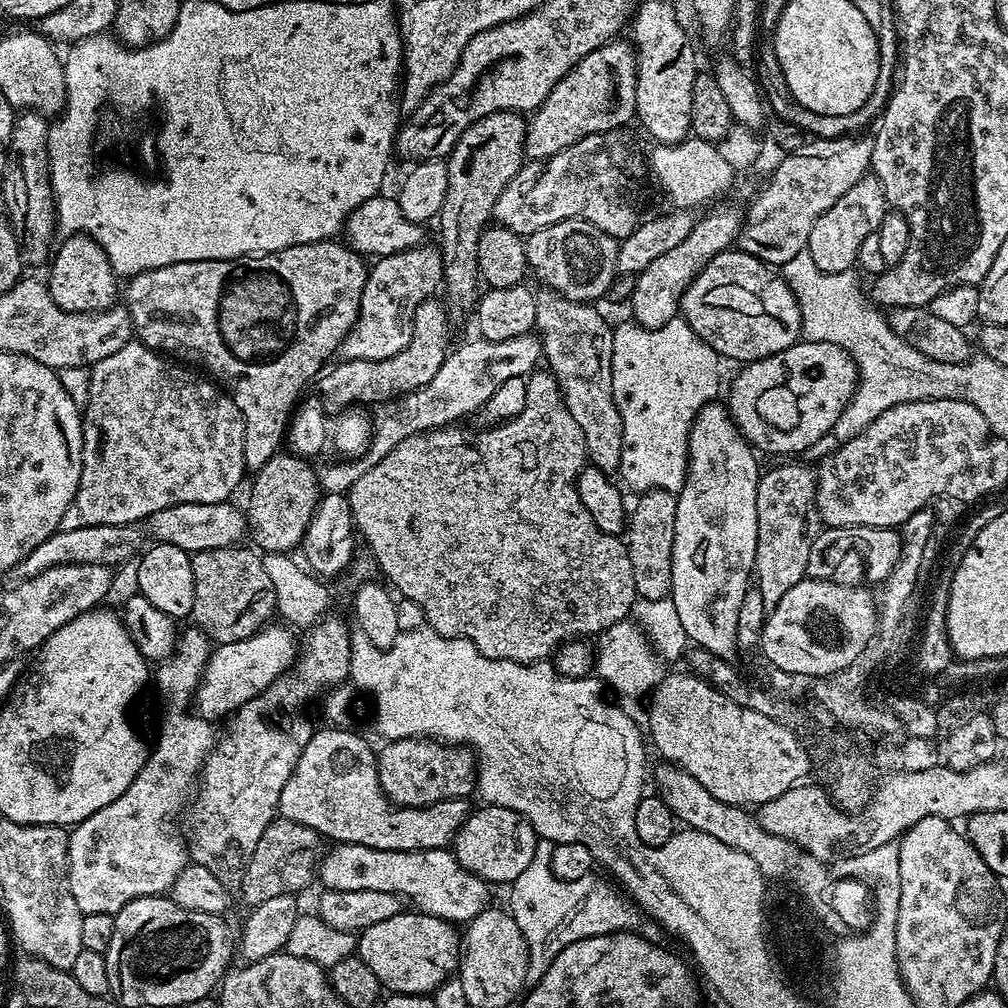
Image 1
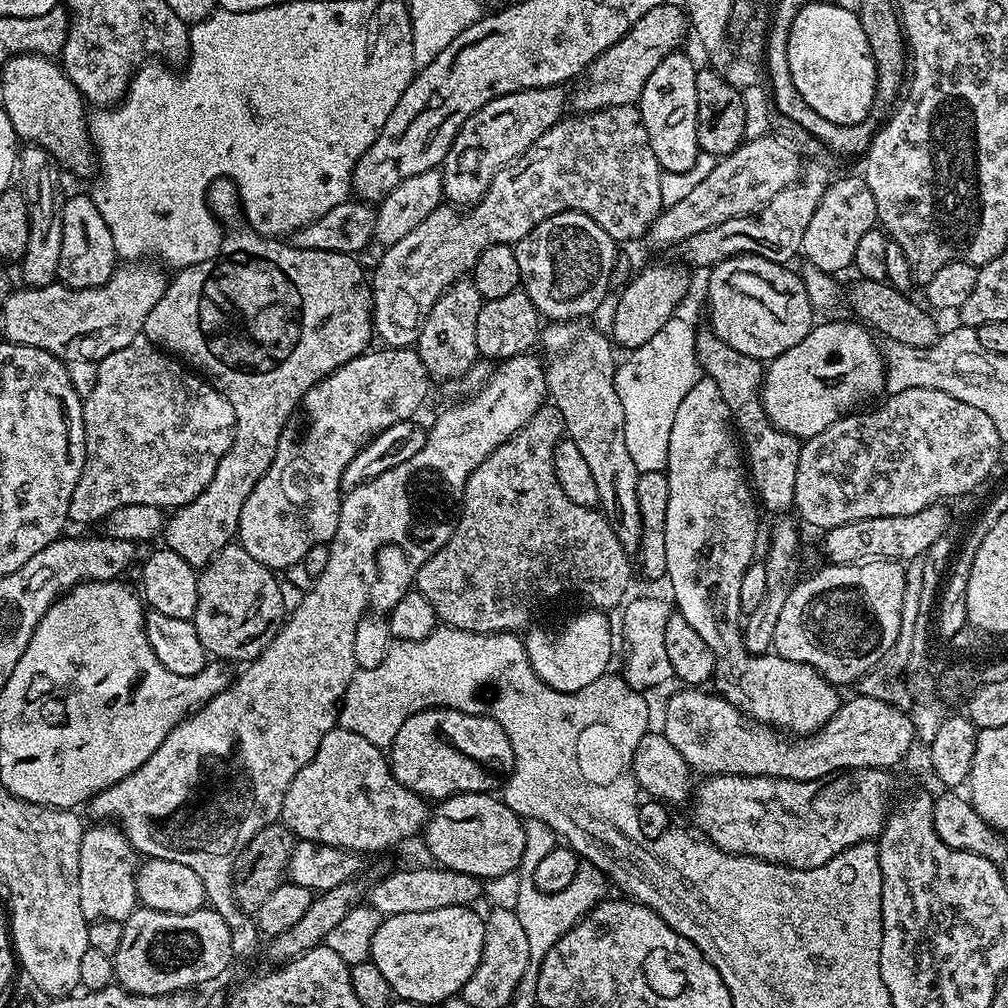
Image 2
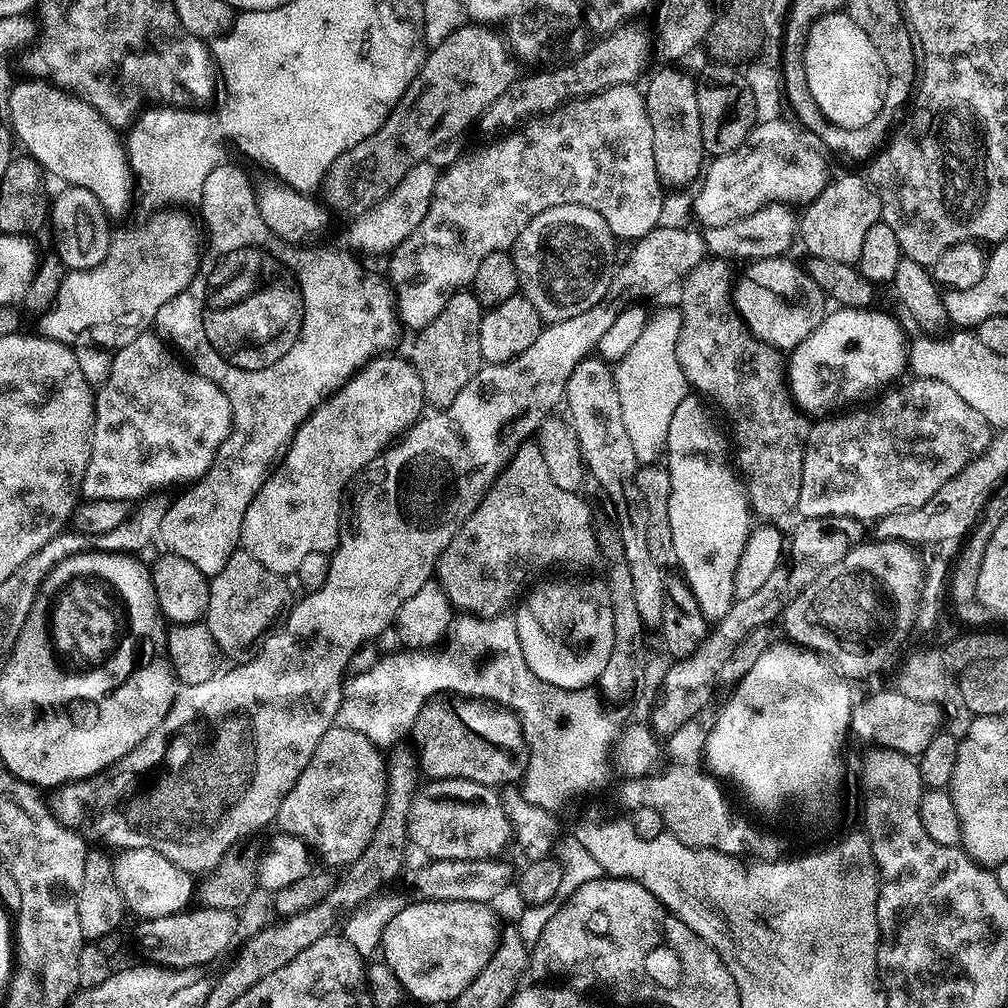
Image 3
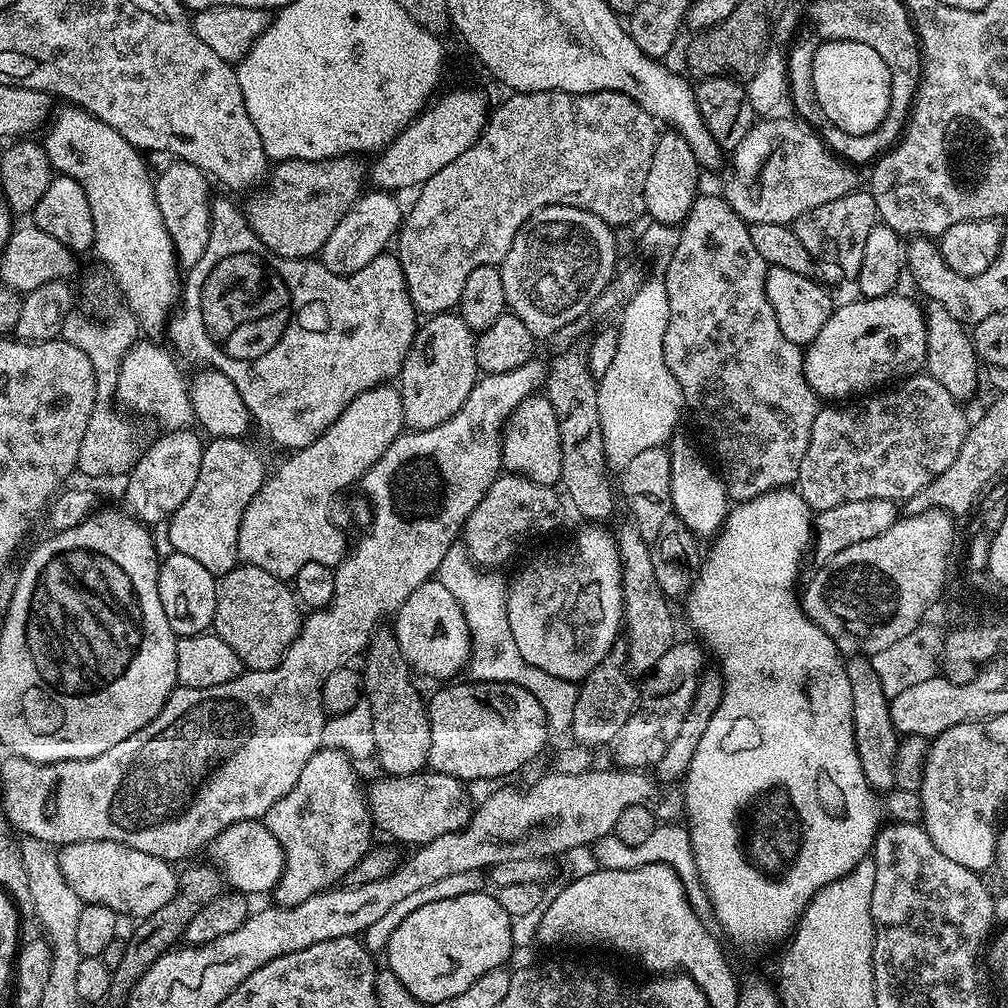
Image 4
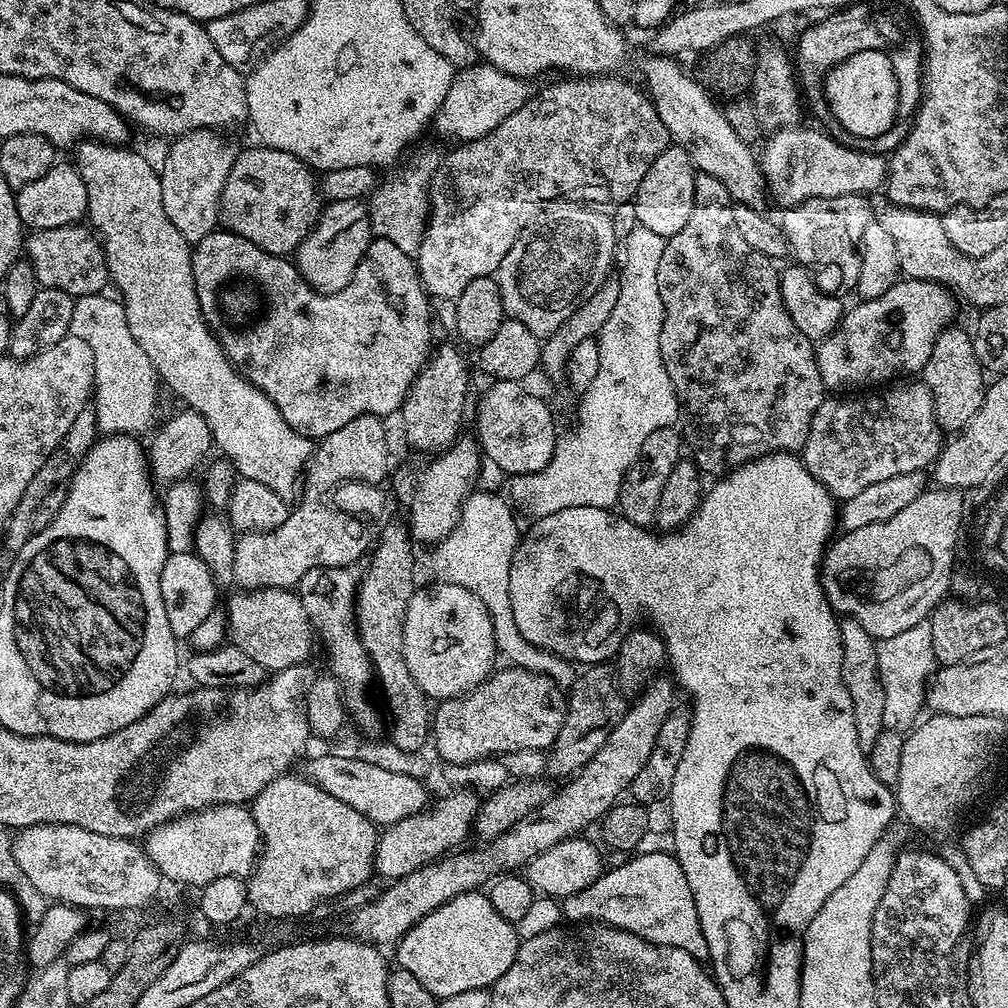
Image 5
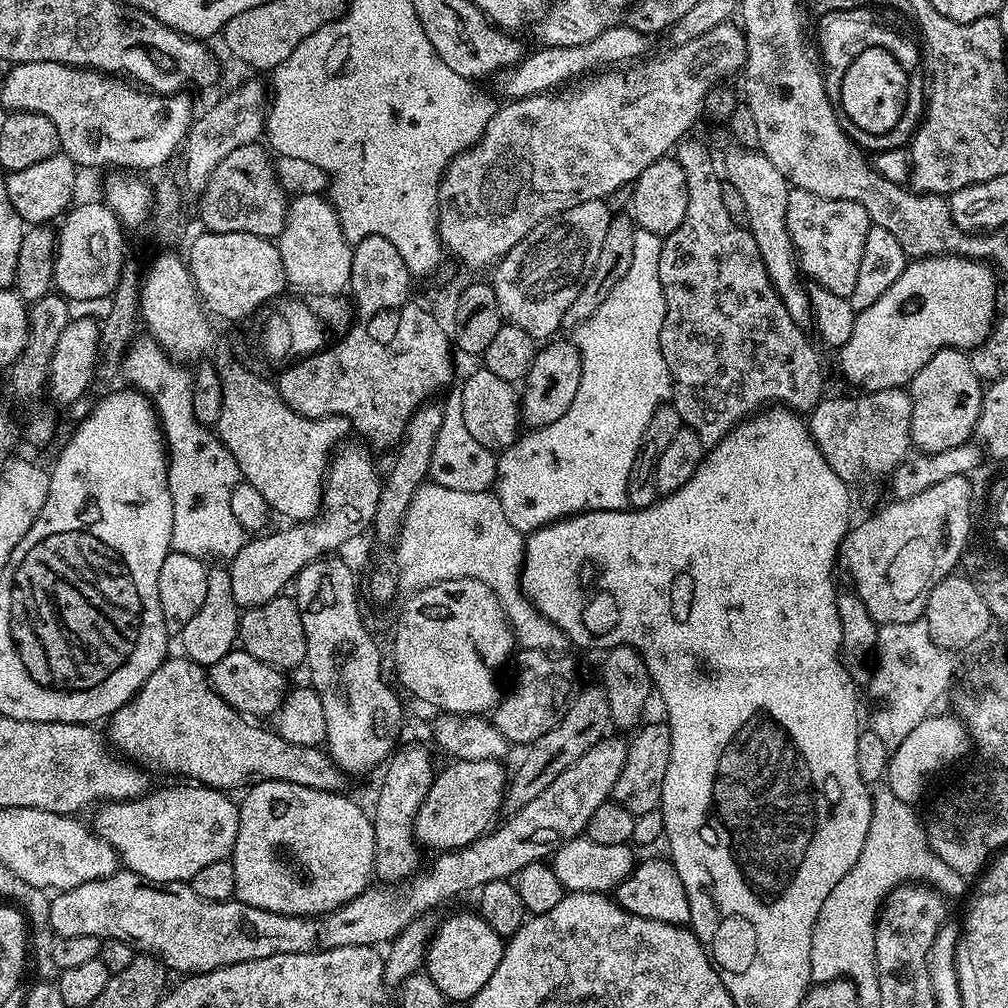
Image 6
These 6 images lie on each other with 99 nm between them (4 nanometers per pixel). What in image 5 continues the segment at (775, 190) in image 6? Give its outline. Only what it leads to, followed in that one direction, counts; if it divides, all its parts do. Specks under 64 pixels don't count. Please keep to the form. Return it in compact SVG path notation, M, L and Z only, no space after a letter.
M648 54L640 64L640 72L644 75L643 87L648 99L656 107L659 127L679 147L684 148L686 154L690 154L697 172L718 178L735 203L759 209L760 203L766 200L766 185L757 153L752 153L753 145L734 134L730 122L726 122L721 105L705 92L695 75L688 73L687 76L676 63L671 56Z

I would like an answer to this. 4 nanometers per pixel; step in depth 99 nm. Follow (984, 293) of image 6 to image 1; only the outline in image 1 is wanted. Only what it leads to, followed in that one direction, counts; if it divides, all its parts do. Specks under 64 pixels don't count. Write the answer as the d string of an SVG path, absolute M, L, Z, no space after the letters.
M801 339L778 354L745 363L741 368L744 369L732 380L726 407L740 428L741 435L756 450L804 452L814 447L827 432L829 435L835 429L842 410L856 393L856 363L849 352L830 342Z

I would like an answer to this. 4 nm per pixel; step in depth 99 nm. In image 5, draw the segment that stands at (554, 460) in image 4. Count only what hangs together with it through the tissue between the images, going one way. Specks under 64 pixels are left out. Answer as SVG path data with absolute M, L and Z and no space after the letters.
M497 380L489 385L476 408L475 435L481 453L509 477L537 472L554 454L558 439L547 402L527 392L518 380Z

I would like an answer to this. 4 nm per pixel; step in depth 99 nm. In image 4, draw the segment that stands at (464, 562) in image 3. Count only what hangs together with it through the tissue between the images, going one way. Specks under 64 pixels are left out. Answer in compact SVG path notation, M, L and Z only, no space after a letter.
M501 474L490 486L490 490L478 502L478 506L468 516L462 529L462 544L467 548L468 555L475 564L479 564L485 570L496 570L499 564L504 564L527 540L535 536L544 536L556 528L556 519L560 516L560 500L556 497L555 487L539 484L530 478L519 474Z

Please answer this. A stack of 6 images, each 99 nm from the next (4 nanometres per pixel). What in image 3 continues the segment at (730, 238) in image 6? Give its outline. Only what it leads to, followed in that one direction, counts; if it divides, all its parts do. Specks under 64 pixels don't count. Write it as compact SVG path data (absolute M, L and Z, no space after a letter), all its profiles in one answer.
M705 258L694 265L679 285L682 326L676 343L678 366L689 385L701 397L709 396L728 419L734 464L742 477L751 511L757 517L765 516L765 521L776 522L779 516L796 512L810 420L796 407L788 390L786 360L781 349L754 335L737 311L734 272L732 276L728 265L731 263L724 258L712 259L716 260Z

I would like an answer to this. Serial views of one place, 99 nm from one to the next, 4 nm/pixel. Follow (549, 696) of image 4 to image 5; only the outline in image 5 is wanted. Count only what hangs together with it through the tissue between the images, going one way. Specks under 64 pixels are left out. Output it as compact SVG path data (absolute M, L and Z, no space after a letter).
M476 490L465 500L458 522L435 545L433 552L436 553L432 556L435 579L462 586L484 603L494 626L496 651L503 659L504 656L508 659L505 661L509 665L540 672L558 686L571 685L578 675L577 669L553 652L526 642L514 623L514 610L510 610L510 562L522 532L516 529L513 505L500 496L495 491Z

